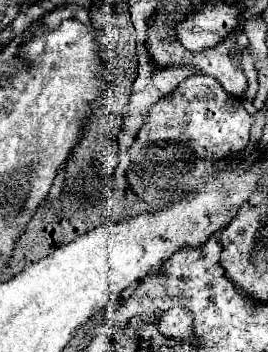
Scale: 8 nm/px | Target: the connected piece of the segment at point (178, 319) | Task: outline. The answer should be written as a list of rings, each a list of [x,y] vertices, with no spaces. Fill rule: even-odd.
[[[168,310],[160,320],[160,330],[166,336],[190,336],[192,320],[186,310]]]

